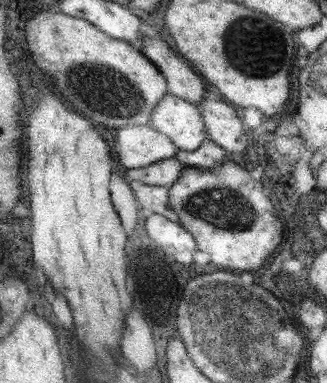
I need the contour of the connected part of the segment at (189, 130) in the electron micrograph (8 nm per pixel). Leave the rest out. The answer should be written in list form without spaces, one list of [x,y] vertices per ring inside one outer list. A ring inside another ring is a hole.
[[[167,94],[152,111],[150,126],[163,133],[181,150],[193,151],[209,141],[209,132],[196,104]]]

